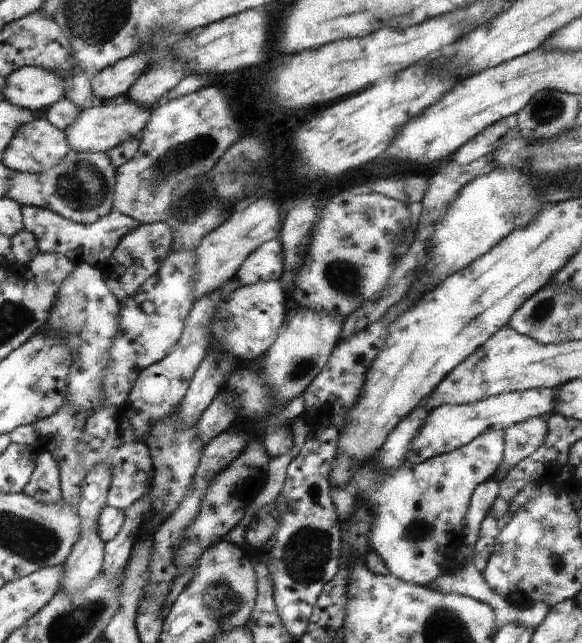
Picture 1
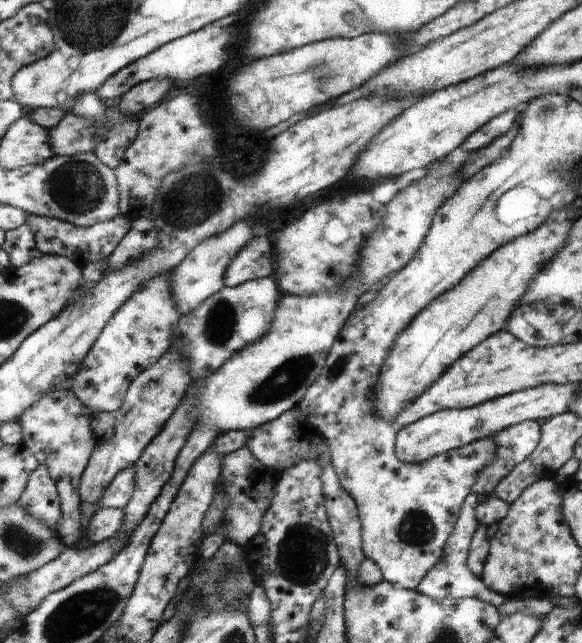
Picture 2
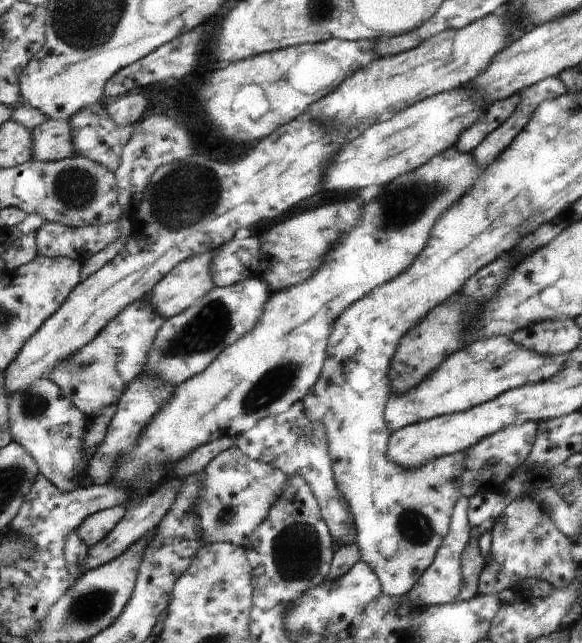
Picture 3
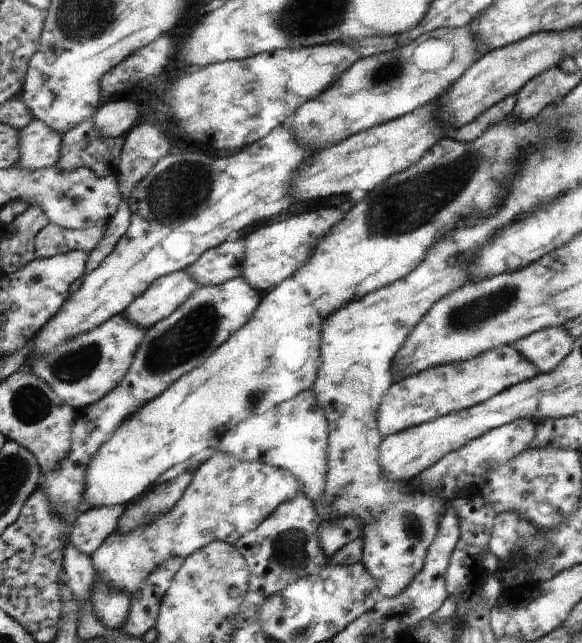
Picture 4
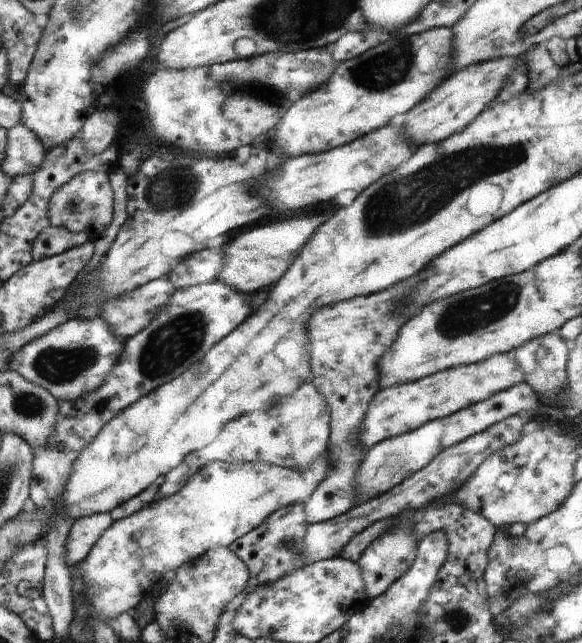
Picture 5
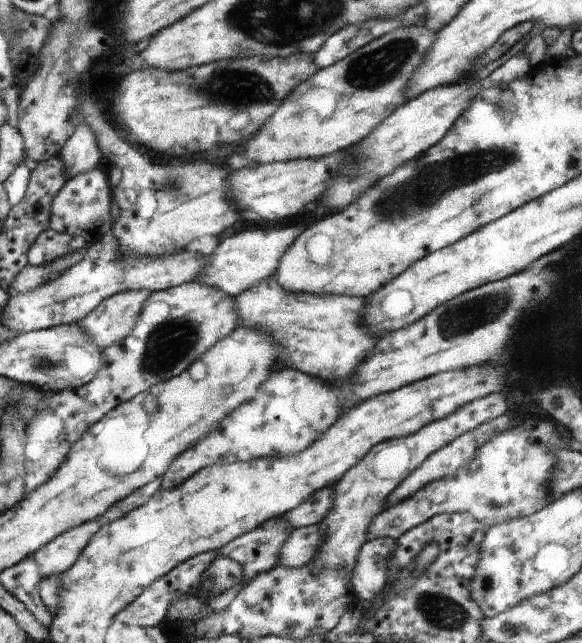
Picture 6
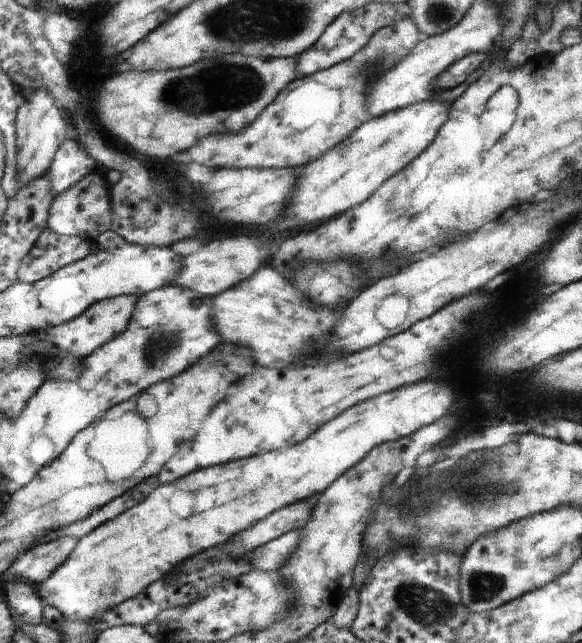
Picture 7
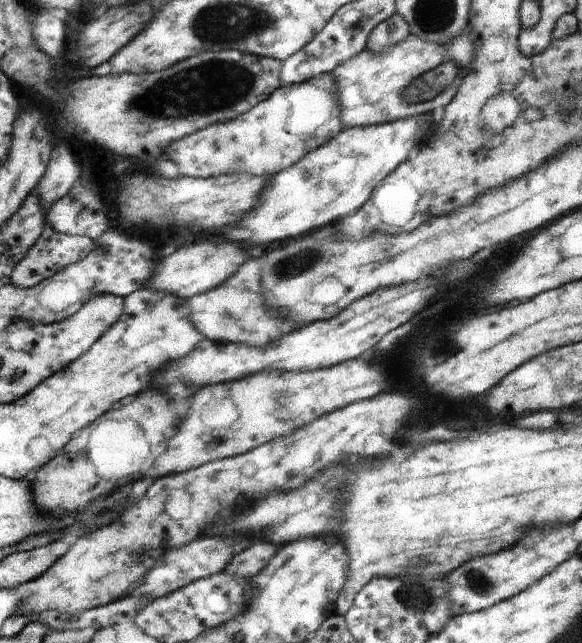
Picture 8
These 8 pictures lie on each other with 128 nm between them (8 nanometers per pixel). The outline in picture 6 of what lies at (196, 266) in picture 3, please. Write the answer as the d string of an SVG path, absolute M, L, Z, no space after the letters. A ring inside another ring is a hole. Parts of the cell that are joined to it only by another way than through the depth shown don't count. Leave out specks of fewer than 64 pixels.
M125 291L107 299L79 323L102 349L122 343L136 326L138 316L152 295L149 291Z

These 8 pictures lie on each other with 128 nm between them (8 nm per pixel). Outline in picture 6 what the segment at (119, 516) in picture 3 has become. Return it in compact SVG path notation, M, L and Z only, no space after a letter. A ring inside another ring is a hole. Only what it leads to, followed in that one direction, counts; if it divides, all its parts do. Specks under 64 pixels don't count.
M96 521L74 528L32 556L42 568L43 578L62 575L73 568L101 528Z

